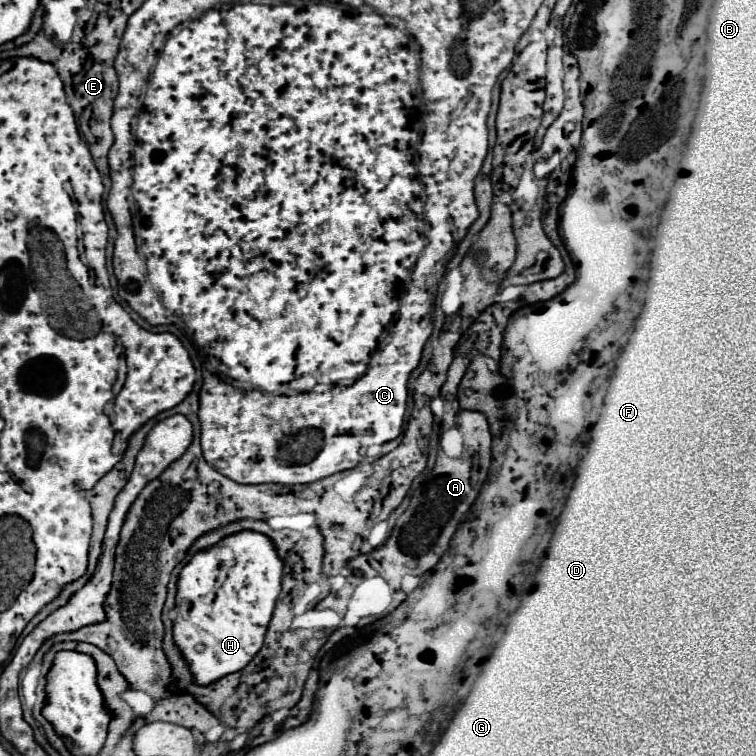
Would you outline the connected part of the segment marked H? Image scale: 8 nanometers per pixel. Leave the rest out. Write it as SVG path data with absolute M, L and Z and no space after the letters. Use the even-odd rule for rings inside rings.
M243 530L231 536L221 538L217 544L207 550L197 552L179 572L177 578L177 596L175 596L175 620L173 620L173 642L179 648L181 656L189 664L193 682L199 686L209 686L221 680L227 674L243 670L253 656L261 650L265 642L265 632L271 622L277 596L281 592L283 578L283 560L277 554L275 542L261 534Z

